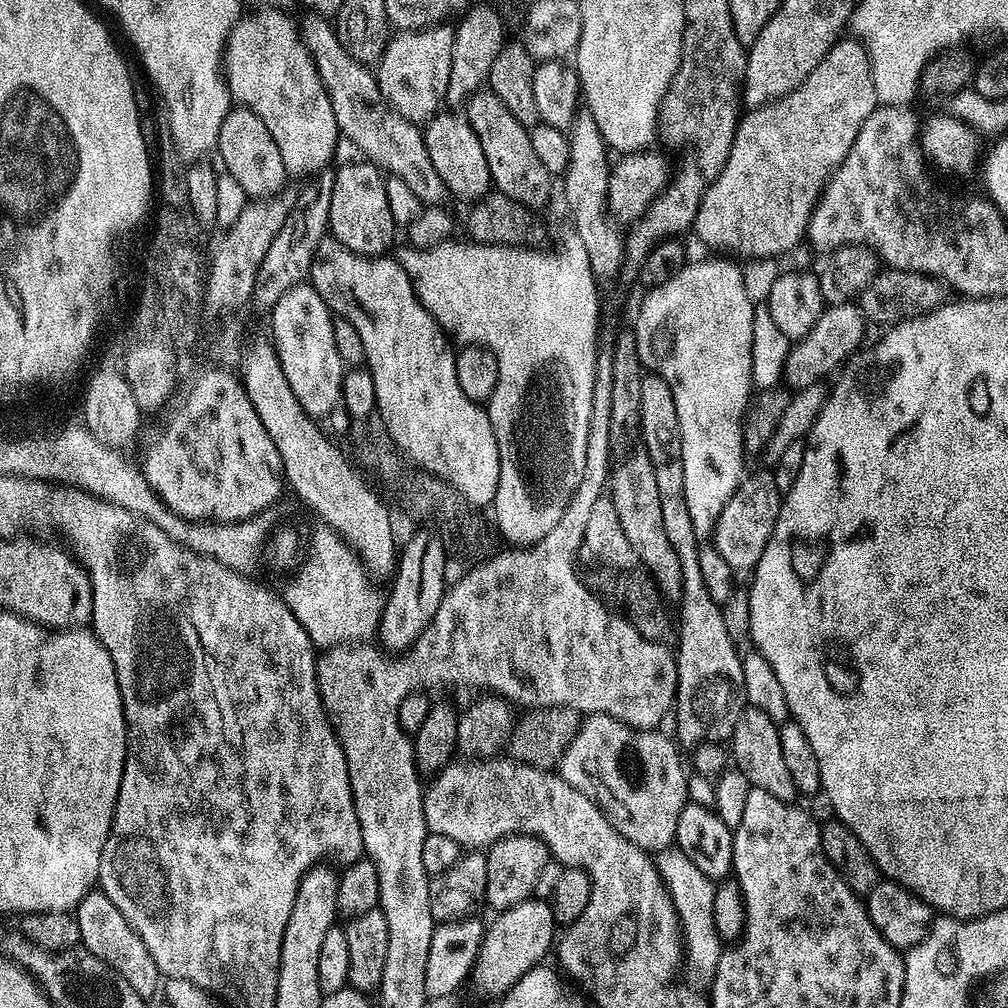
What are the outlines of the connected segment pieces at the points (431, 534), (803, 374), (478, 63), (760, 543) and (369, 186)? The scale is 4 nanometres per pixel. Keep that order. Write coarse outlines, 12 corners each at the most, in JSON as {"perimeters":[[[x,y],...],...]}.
{"perimeters":[[[416,532],[398,552],[378,644],[406,652],[446,591],[444,544]],[[859,303],[827,305],[789,347],[783,383],[827,381],[857,355]],[[473,3],[459,17],[450,58],[449,105],[487,85],[504,49],[500,11]],[[745,475],[710,540],[733,570],[755,569],[782,493]],[[371,162],[334,172],[331,235],[383,256],[398,232],[385,173]]]}

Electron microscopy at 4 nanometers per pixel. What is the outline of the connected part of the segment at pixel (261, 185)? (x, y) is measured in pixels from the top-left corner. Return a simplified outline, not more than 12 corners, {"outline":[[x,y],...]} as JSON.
{"outline":[[229,108],[215,151],[249,198],[290,177],[266,122]]}

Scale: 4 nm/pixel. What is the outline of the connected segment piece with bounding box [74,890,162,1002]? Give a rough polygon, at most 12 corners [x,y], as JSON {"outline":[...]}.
{"outline":[[104,892],[74,910],[83,948],[144,1001],[162,977],[146,942]]}

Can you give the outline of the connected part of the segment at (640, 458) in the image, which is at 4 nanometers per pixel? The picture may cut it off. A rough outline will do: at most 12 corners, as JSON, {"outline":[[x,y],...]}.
{"outline":[[648,453],[610,472],[610,495],[634,554],[669,601],[682,562],[666,539]]}

